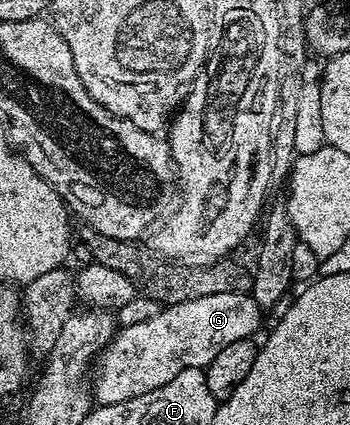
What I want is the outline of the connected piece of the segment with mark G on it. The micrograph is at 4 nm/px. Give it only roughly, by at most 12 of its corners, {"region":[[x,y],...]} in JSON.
{"region":[[249,291],[168,304],[119,327],[93,403],[140,398],[249,340]]}

